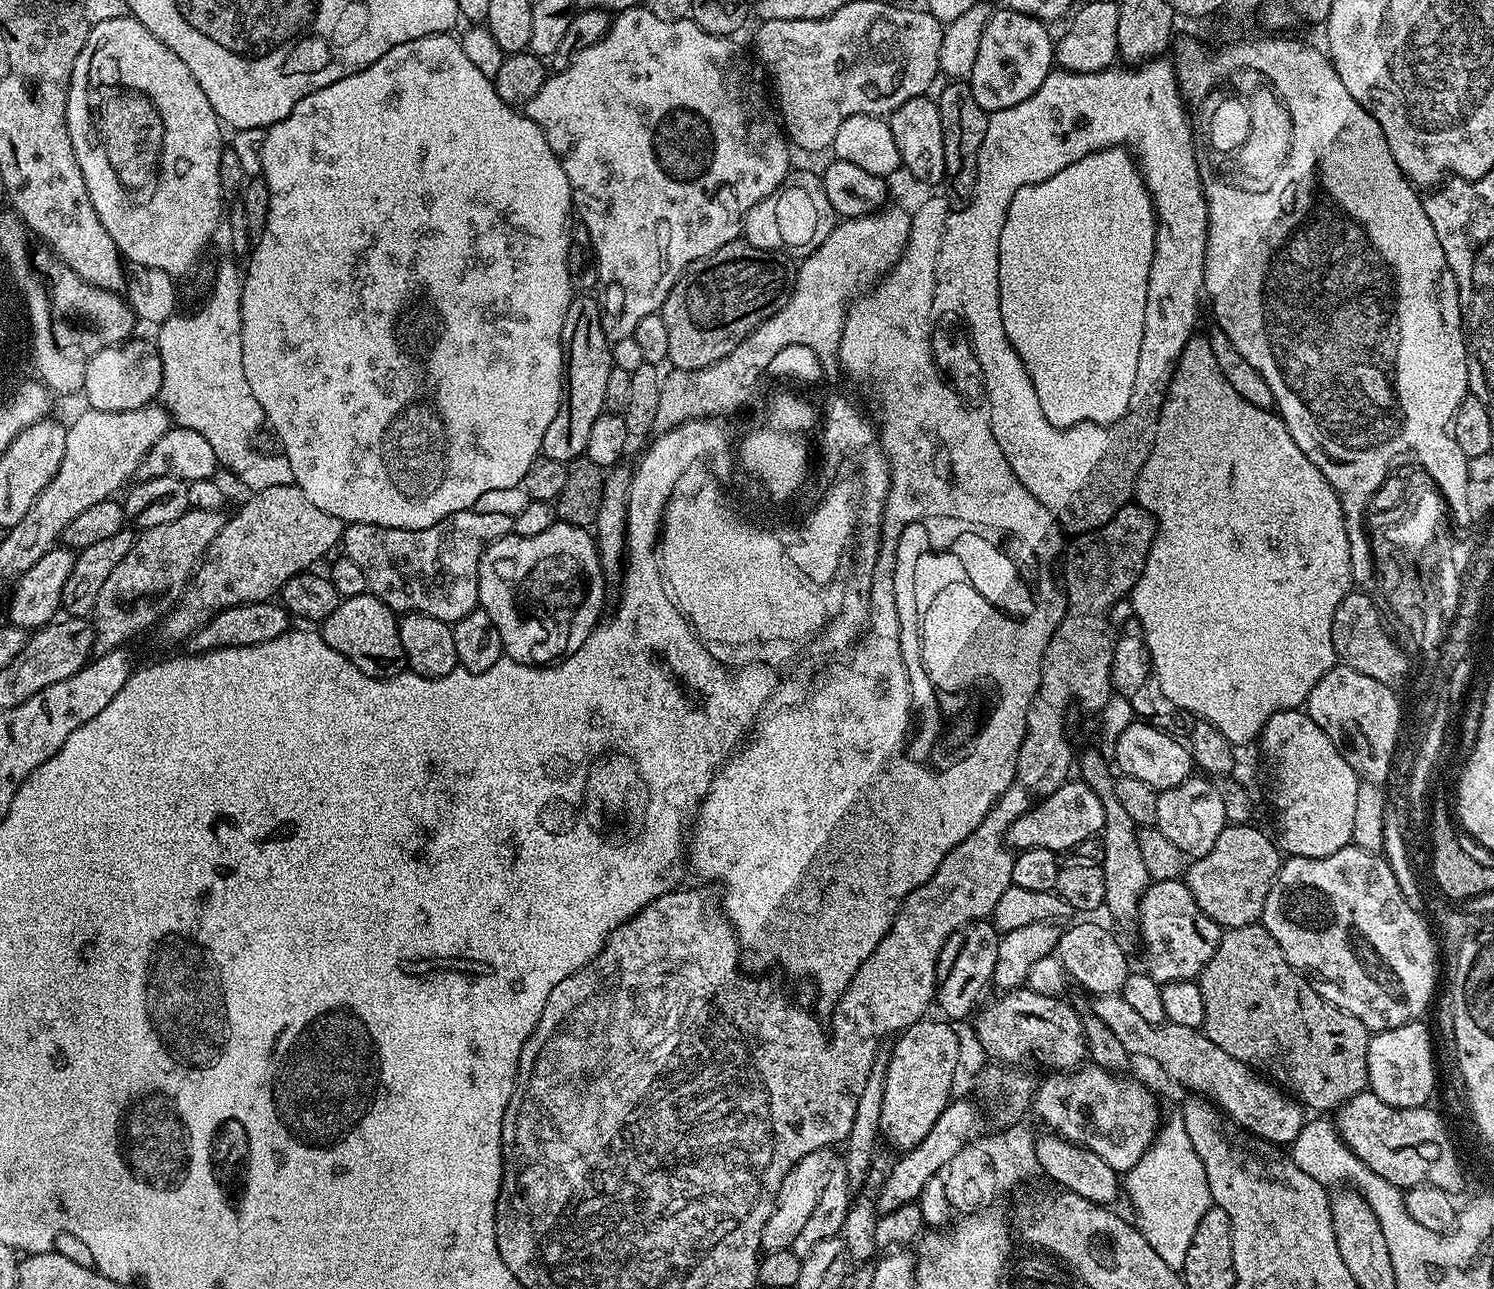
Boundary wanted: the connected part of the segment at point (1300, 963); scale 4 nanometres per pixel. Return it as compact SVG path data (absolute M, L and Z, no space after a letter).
M1349 846L1326 858L1288 856L1264 903L1262 923L1278 942L1286 962L1308 977L1317 994L1358 1018L1375 1034L1419 1021L1437 995L1438 944L1429 921L1418 913L1403 896L1398 878L1383 855Z

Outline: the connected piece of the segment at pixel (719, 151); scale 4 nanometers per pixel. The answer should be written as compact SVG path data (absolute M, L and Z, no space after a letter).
M647 6L628 8L625 12L617 12L611 17L608 32L600 41L578 53L566 69L552 72L545 79L542 90L538 90L538 94L534 94L534 98L530 98L526 106L526 114L544 131L546 142L550 142L550 150L554 150L562 170L566 170L566 178L572 187L575 215L578 220L580 216L579 223L592 239L592 249L596 251L598 284L604 287L604 293L599 293L598 296L602 309L600 321L609 342L632 338L638 322L642 322L646 314L654 314L663 308L670 290L676 285L676 279L695 260L714 254L714 250L726 246L732 240L741 239L744 216L758 202L762 202L762 198L771 194L790 171L790 144L770 103L765 81L756 77L756 72L748 65L743 50L734 41L735 39L727 36L711 36L691 18L663 20L655 16Z

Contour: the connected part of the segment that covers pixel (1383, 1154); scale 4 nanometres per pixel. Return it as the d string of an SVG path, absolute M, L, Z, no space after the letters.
M1365 1090L1354 1094L1354 1098L1335 1109L1334 1123L1344 1145L1370 1170L1374 1170L1374 1174L1386 1178L1386 1182L1390 1182L1395 1188L1407 1190L1417 1188L1419 1184L1429 1184L1441 1188L1443 1192L1456 1194L1464 1180L1464 1174L1466 1176L1465 1169L1460 1169L1460 1160L1456 1157L1457 1145L1450 1138L1445 1138L1443 1128L1439 1120L1436 1120L1431 1106L1395 1108L1382 1102L1382 1098L1375 1096L1372 1091Z

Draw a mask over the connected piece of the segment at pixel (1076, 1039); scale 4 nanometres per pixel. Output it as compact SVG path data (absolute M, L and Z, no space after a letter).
M1027 986L1005 991L1001 996L1004 996L1001 1000L990 1001L974 1016L976 1040L996 1059L993 1061L1024 1066L1020 1064L1036 1059L1052 1068L1048 1070L1075 1070L1085 1063L1084 1020L1064 1001L1066 999L1036 993Z

